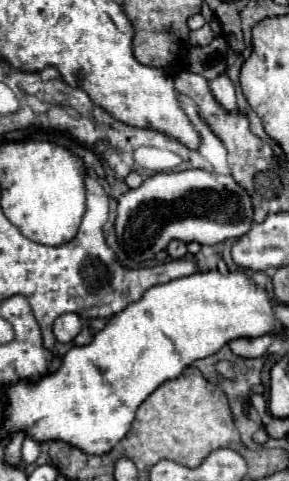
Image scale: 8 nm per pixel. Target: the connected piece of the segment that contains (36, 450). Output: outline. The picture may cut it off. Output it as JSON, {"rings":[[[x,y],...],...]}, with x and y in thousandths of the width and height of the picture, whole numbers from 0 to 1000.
{"rings":[[[97,906],[76,923],[76,956],[90,965],[111,965],[131,948],[138,948],[138,923],[111,906]]]}

